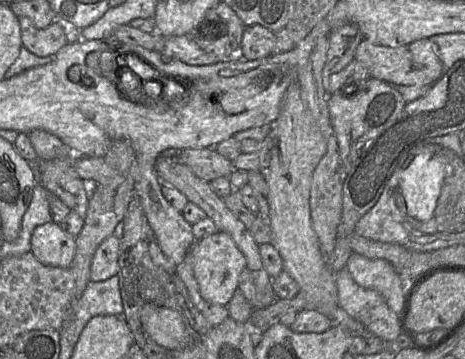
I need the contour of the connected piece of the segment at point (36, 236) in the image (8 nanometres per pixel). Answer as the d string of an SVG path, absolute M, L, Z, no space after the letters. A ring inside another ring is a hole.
M54 222L37 226L31 236L31 252L44 265L70 268L76 249L76 238Z

